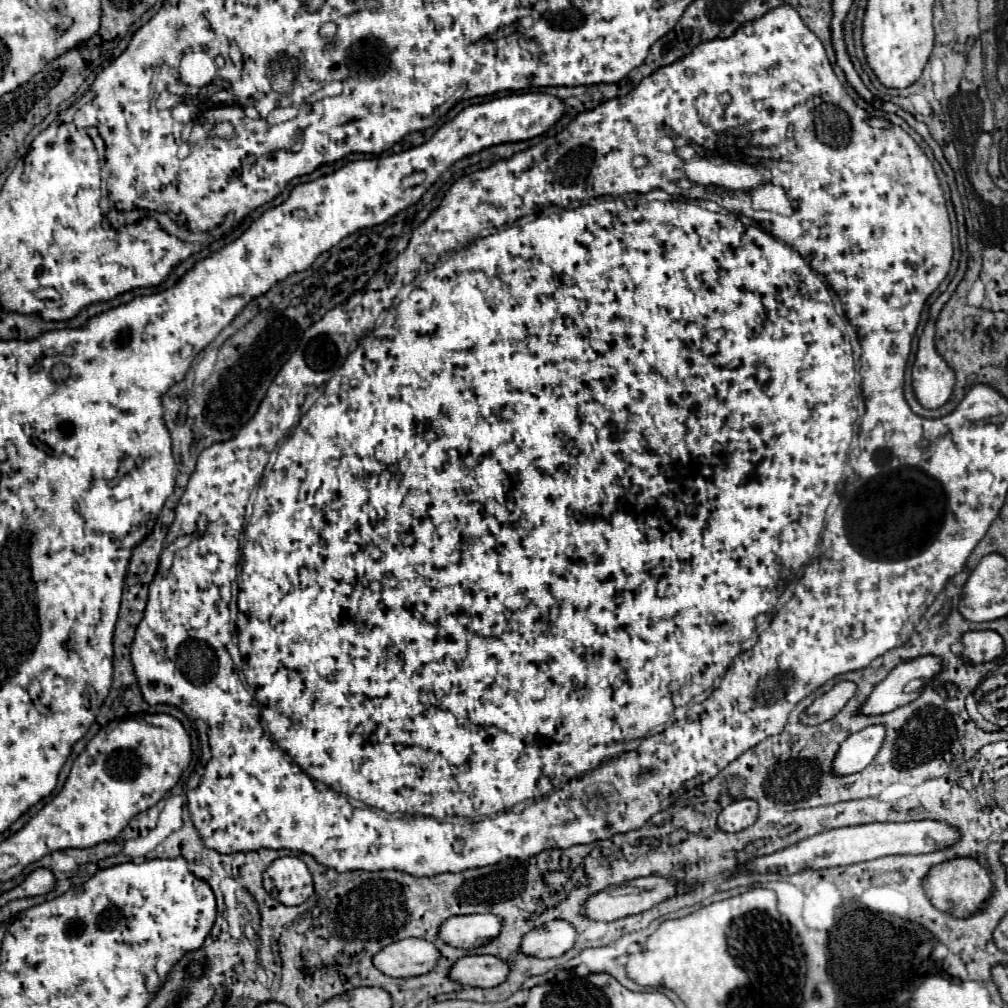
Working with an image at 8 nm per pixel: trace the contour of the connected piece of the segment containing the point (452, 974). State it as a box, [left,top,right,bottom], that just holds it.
[448,955,508,987]

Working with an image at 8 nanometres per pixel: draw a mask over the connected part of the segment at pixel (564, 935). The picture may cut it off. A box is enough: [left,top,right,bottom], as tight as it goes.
[520,919,576,959]

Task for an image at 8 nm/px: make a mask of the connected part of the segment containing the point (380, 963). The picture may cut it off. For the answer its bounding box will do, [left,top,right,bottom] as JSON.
[372,939,438,977]

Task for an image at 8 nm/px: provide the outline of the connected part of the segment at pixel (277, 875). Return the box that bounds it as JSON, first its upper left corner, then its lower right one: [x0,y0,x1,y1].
[264,857,314,905]

